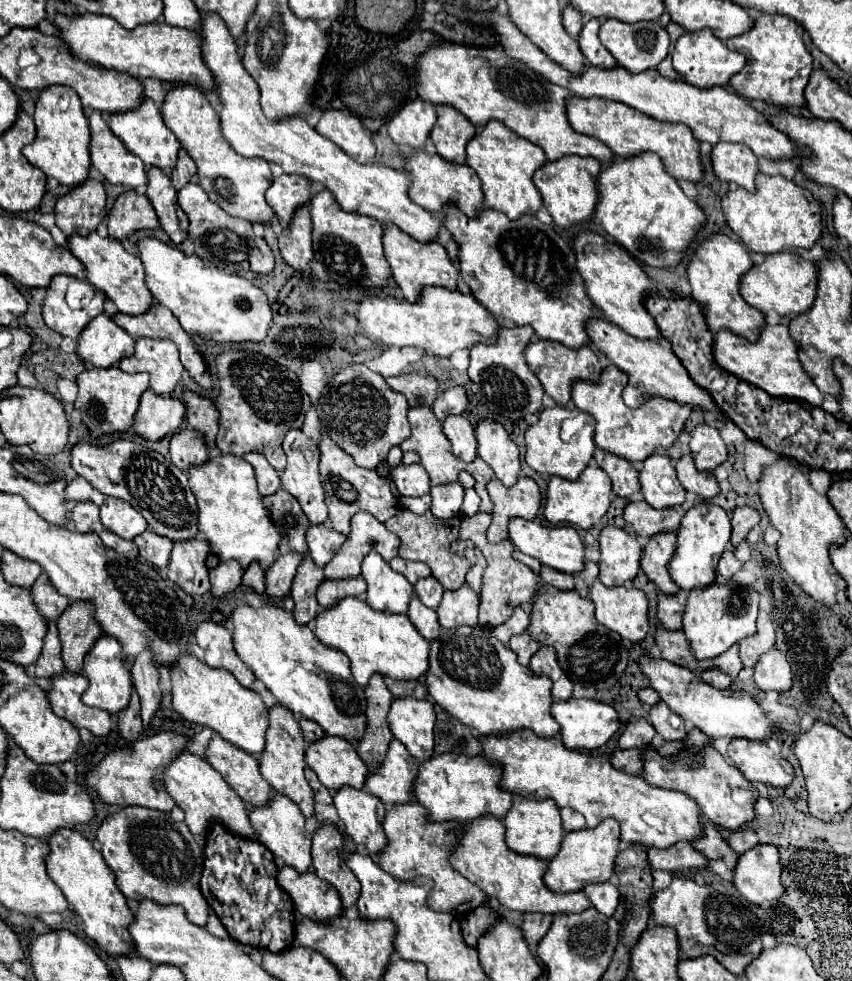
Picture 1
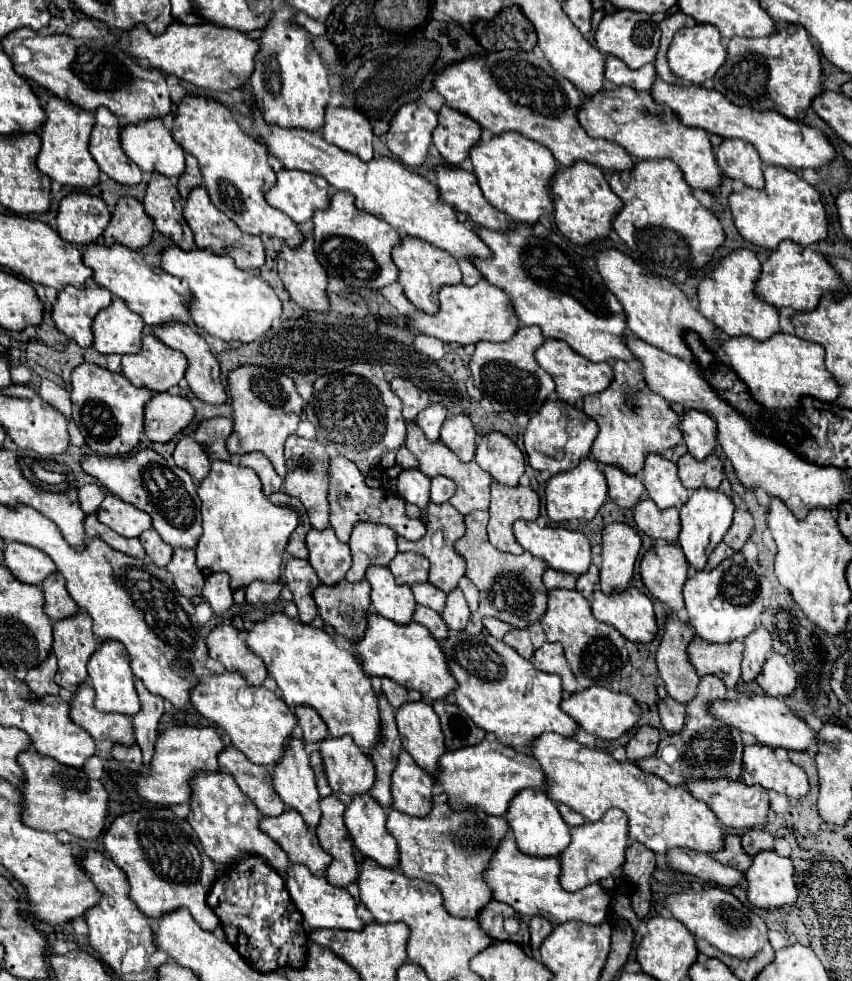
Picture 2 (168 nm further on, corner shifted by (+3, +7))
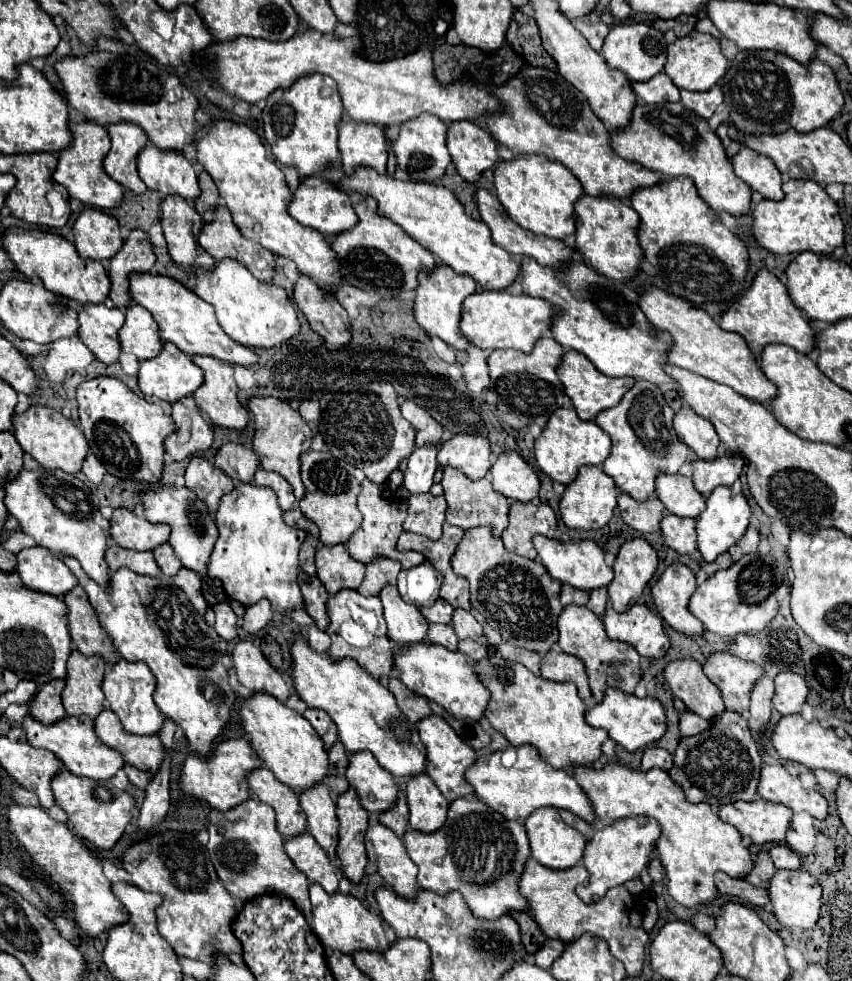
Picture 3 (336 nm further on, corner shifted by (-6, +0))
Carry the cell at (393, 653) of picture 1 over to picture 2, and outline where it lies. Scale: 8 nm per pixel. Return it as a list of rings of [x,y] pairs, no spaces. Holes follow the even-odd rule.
[[[369,614],[367,620],[367,632],[359,642],[355,642],[355,646],[361,666],[369,676],[391,678],[399,686],[405,686],[407,690],[417,690],[431,700],[445,698],[457,688],[457,680],[453,678],[453,674],[449,674],[449,666],[439,642],[429,634],[423,624],[409,622],[405,626],[399,626],[379,614]]]

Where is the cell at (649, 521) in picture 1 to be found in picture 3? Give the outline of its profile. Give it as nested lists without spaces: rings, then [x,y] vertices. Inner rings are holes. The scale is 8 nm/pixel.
[[[668,513],[660,521],[664,543],[678,553],[686,553],[686,555],[696,553],[696,527],[694,525],[696,525],[694,519],[682,519]]]

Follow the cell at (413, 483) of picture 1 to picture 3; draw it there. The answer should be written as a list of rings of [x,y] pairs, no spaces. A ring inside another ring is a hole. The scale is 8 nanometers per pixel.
[[[432,493],[410,495],[408,519],[404,521],[404,529],[436,541],[438,537],[442,537],[444,513],[446,513],[444,497],[436,497]]]

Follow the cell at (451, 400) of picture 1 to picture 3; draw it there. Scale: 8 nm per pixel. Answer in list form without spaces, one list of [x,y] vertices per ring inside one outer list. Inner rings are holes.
[[[428,443],[424,447],[418,447],[408,457],[408,469],[404,473],[404,487],[410,493],[426,493],[432,487],[432,477],[438,467],[438,447],[436,443]]]

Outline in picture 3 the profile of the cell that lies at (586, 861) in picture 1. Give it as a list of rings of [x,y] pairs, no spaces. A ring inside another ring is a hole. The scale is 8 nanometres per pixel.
[[[632,817],[632,819],[618,819],[594,833],[594,837],[586,843],[582,863],[590,873],[590,883],[584,887],[578,887],[578,895],[582,901],[592,903],[600,897],[610,887],[624,885],[630,879],[636,879],[640,871],[648,865],[652,851],[654,851],[654,841],[658,839],[658,823],[650,817]]]

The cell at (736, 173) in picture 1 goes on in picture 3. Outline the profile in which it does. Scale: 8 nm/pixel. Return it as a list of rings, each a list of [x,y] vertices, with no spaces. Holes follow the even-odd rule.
[[[742,147],[738,155],[732,157],[734,173],[750,185],[754,191],[758,191],[764,199],[780,201],[784,197],[782,193],[782,175],[776,169],[774,161],[768,157],[756,153],[754,149]]]

